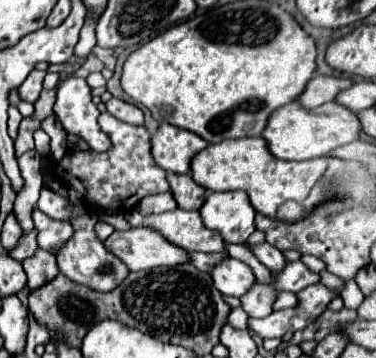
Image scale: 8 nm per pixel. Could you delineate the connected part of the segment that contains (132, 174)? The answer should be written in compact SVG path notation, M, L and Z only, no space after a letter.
M101 112L99 126L113 142L113 148L107 150L107 154L95 154L95 152L65 154L65 158L57 162L53 168L53 174L65 186L71 186L83 194L83 200L91 210L123 208L123 212L127 212L135 208L141 198L169 190L165 170L157 166L151 156L151 134L145 126L125 124L113 118L109 112Z

